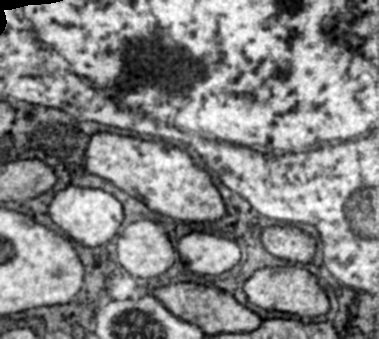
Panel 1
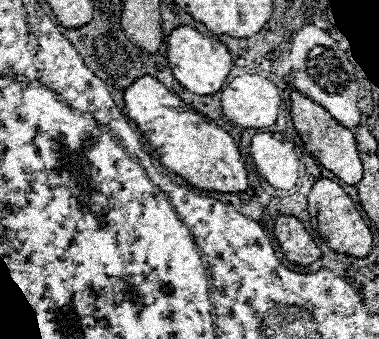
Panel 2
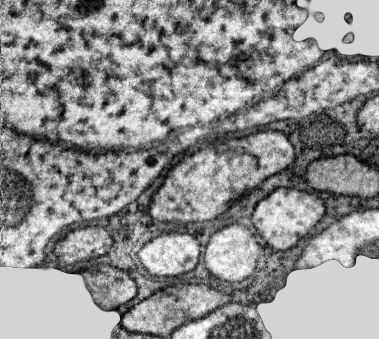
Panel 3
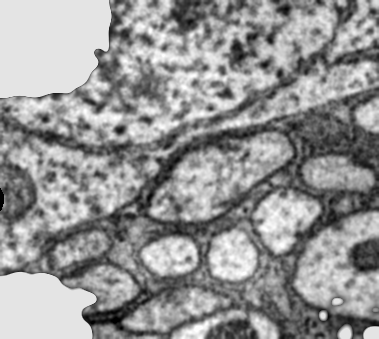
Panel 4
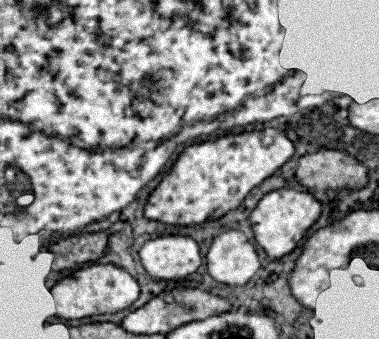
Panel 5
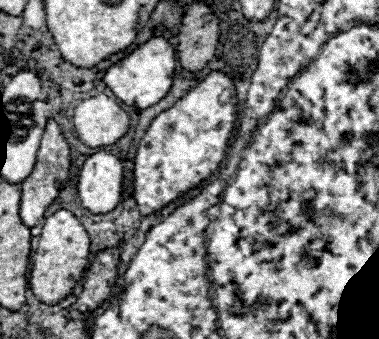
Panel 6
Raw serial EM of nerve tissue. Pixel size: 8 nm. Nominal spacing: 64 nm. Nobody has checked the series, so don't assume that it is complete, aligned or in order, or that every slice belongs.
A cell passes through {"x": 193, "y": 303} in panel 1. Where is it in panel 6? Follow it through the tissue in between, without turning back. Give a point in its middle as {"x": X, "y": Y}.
{"x": 38, "y": 189}

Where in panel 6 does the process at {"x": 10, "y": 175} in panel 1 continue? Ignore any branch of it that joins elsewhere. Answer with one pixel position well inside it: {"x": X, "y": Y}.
{"x": 197, "y": 40}

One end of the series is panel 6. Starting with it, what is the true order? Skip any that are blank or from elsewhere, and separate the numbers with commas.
6, 5, 4, 3, 2, 1

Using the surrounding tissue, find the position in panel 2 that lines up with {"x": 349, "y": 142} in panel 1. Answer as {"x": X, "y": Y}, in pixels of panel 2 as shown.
{"x": 219, "y": 330}

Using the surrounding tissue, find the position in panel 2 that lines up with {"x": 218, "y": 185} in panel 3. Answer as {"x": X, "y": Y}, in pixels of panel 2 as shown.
{"x": 194, "y": 137}

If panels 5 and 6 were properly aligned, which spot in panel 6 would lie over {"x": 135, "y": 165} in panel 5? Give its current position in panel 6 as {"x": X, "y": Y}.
{"x": 189, "y": 224}

